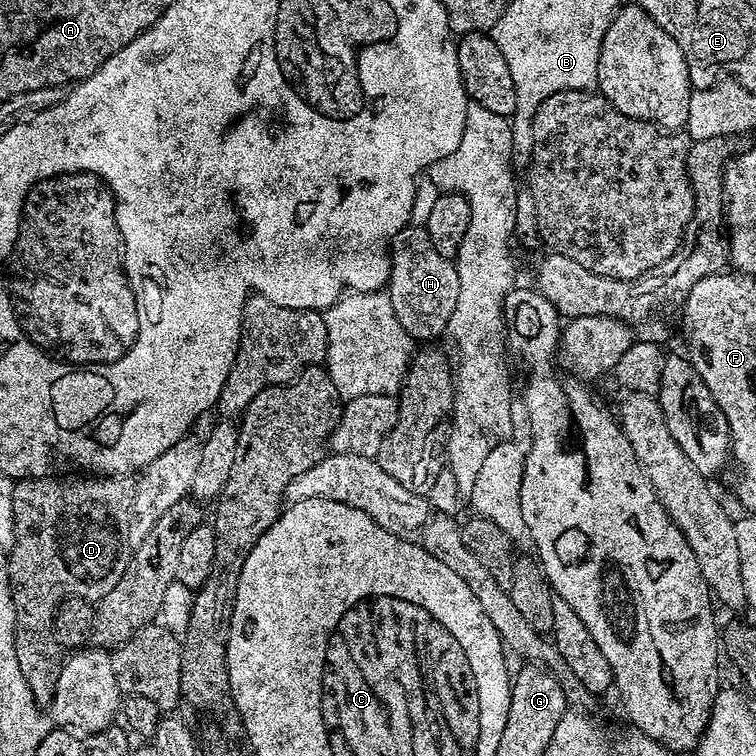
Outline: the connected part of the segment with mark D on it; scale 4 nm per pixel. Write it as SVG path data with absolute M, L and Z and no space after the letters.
M55 474L34 476L16 482L13 486L16 544L7 553L7 557L10 594L16 615L18 666L22 666L26 686L30 686L30 692L41 706L51 705L58 673L66 659L65 649L60 646L53 631L54 610L71 596L96 602L100 597L110 594L110 590L118 586L122 574L126 574L134 551L128 539L128 525L132 522L136 480L131 475L80 475L84 476L76 476L73 480L63 480Z

